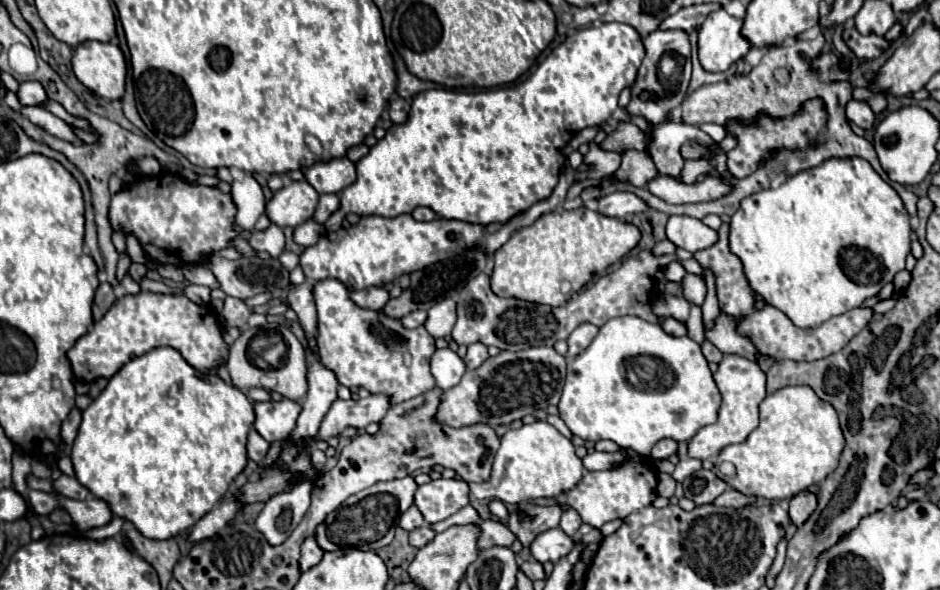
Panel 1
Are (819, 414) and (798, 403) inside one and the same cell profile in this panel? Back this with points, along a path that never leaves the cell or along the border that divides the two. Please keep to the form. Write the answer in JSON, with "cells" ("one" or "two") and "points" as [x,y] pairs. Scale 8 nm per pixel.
{"cells":"one","points":[[809,411]]}

